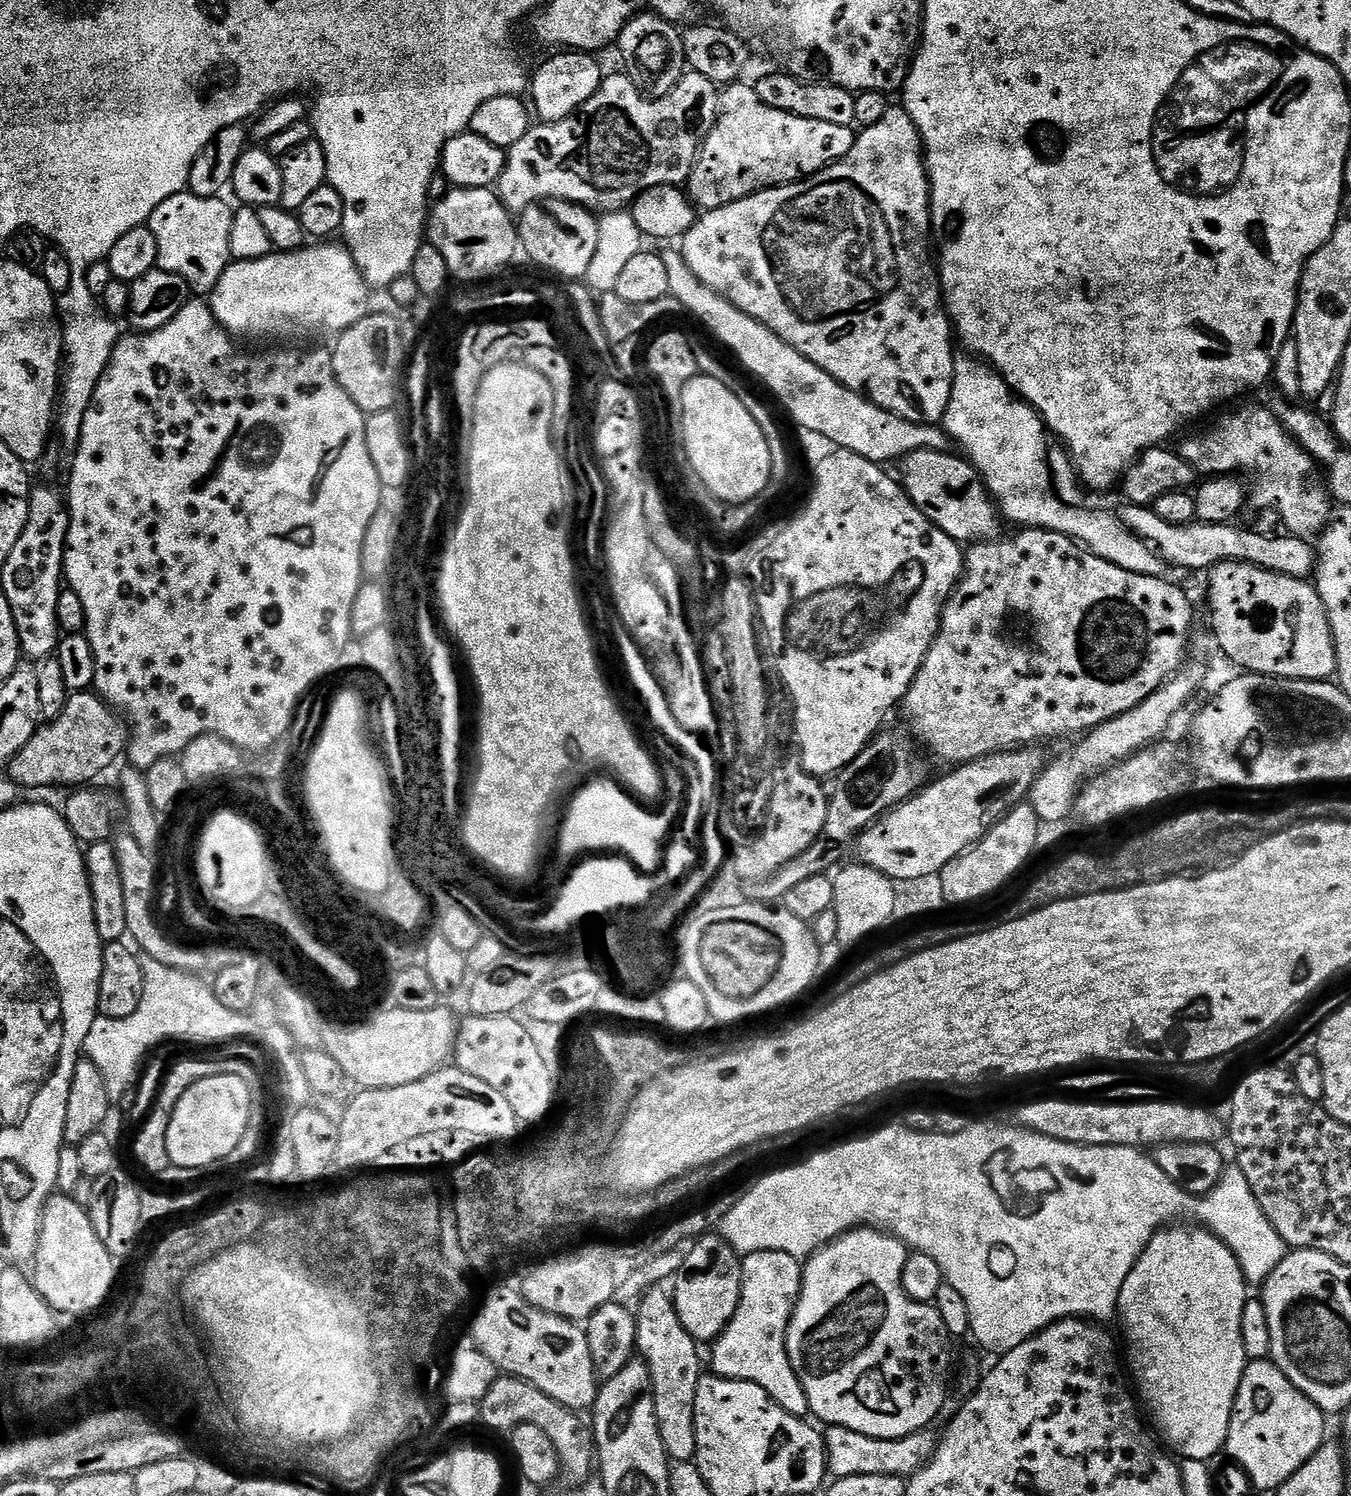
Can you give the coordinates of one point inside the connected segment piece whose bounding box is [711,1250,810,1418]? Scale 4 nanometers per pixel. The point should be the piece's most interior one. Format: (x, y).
(754, 1345)

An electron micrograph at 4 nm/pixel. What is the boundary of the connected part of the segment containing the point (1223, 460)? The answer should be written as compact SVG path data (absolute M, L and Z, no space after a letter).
M1240 408L1224 416L1213 428L1178 445L1180 457L1201 477L1219 478L1240 472L1252 475L1250 500L1260 508L1276 508L1287 531L1294 536L1319 537L1328 523L1334 504L1327 487L1316 485L1312 477L1314 461L1299 442L1265 408Z

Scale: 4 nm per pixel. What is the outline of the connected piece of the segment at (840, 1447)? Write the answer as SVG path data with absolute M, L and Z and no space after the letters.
M828 1426L822 1432L824 1448L828 1452L828 1471L836 1480L851 1476L898 1476L911 1478L932 1456L938 1443L932 1430L915 1432L897 1440L879 1440L854 1430Z

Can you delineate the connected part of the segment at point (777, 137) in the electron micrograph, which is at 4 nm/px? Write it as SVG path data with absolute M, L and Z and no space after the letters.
M744 83L729 84L720 92L720 117L701 144L692 173L686 181L687 197L697 209L704 212L752 196L764 188L779 188L782 184L806 180L814 173L821 172L822 169L848 156L857 138L857 133L852 128L834 126L830 122L818 122L810 118L798 118L794 114L774 110L760 101L751 83Z

